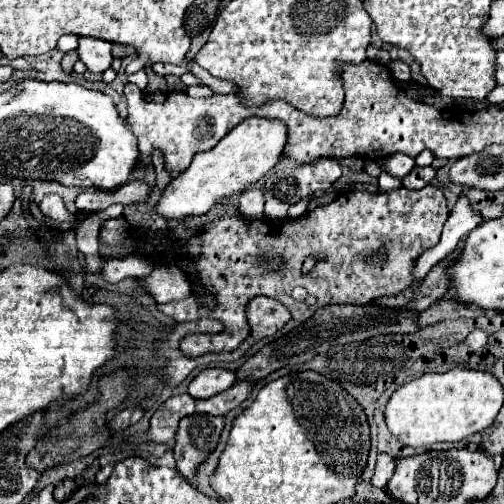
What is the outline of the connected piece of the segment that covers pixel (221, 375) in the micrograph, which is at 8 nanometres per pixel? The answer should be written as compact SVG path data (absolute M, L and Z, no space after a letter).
M210 367L210 369L200 371L192 379L192 383L188 385L188 393L194 399L206 399L206 397L212 397L220 391L226 391L228 387L234 385L234 381L236 381L234 371L226 371L226 369L220 369L220 367Z

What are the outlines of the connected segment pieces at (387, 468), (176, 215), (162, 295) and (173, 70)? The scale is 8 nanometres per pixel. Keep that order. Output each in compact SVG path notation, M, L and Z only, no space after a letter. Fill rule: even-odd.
M378 453L378 459L376 459L376 469L374 469L374 475L372 475L372 485L374 487L380 487L384 489L386 483L390 481L392 473L394 473L394 459L386 453Z
M248 117L236 125L214 149L196 153L190 167L174 177L156 203L156 213L164 219L184 221L190 215L206 215L216 203L242 193L250 183L262 179L280 159L286 141L286 125L262 117Z
M158 267L154 269L144 285L142 285L158 303L170 303L180 301L184 297L190 297L192 285L188 275L178 267Z
M154 63L152 69L154 69L154 73L160 75L160 77L166 77L166 75L176 75L176 77L180 77L182 73L188 73L186 67L182 67L182 65L168 65L168 63Z

